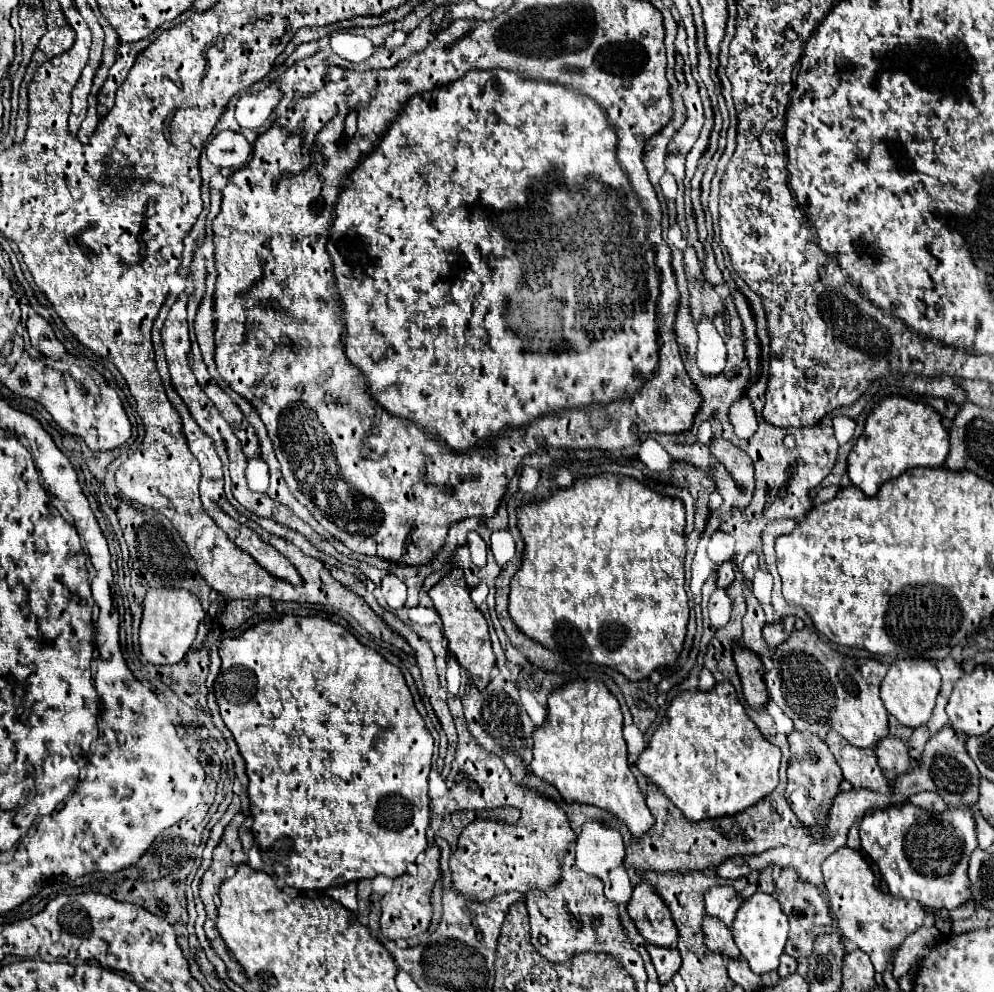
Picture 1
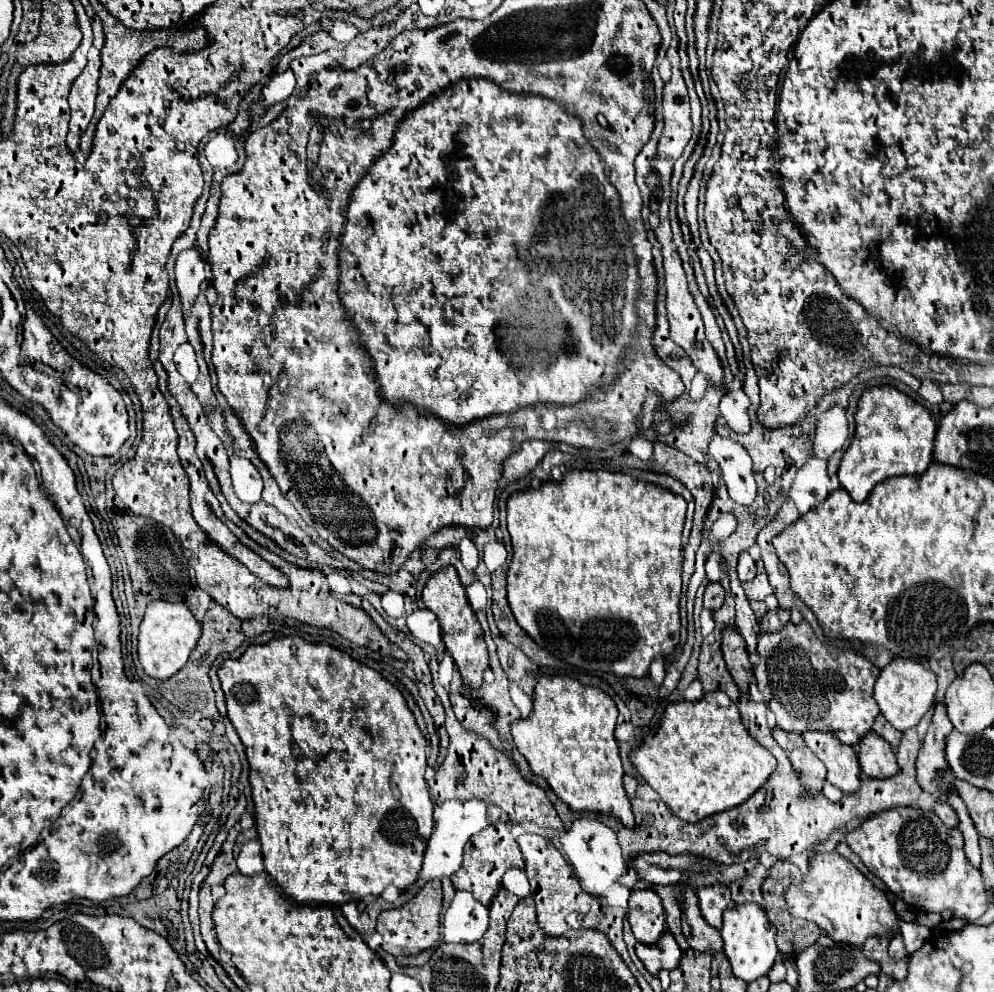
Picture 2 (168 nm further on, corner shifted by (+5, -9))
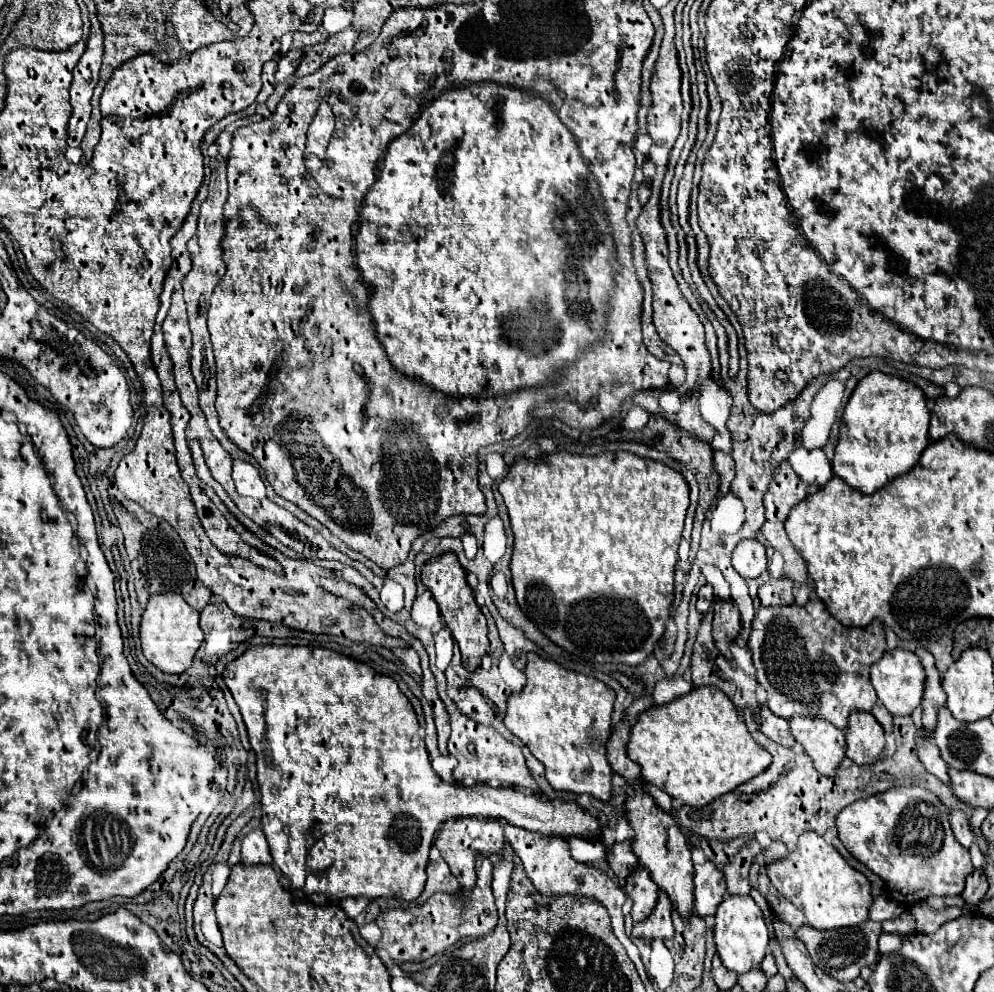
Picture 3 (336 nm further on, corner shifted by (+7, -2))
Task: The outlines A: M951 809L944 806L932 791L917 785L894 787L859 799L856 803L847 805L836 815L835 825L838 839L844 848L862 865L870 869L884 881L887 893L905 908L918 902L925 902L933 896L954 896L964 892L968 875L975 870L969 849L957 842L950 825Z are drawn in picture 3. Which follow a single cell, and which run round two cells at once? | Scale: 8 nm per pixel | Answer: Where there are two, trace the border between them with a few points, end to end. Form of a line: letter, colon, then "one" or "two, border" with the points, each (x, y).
A: one

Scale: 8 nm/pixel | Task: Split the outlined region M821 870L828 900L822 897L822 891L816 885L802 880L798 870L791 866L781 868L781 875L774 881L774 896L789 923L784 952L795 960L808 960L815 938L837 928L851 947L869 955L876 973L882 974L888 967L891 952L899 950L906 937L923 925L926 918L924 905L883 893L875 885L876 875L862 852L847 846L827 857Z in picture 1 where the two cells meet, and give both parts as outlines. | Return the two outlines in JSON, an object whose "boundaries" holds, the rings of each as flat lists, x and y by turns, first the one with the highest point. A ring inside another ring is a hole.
{"boundaries":[[[847,846,840,847,827,857,821,864,821,870,835,927,851,947,867,953,876,973,882,974,888,967,891,952,899,950,906,937,923,925,926,918,924,905,883,893,875,885,876,875,862,852]],[[791,866,781,868,781,875,774,881,774,896,779,901,784,915,789,923,788,939,784,952,795,960,808,960,812,953,813,941,821,934,833,932,835,921,830,914,828,900,822,897,822,891,799,876,798,870]]]}

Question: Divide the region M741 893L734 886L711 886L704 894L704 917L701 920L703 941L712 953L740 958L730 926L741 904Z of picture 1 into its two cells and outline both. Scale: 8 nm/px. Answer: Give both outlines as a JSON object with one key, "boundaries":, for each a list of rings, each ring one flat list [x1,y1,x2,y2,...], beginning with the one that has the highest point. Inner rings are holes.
{"boundaries":[[[711,886,704,894,704,912,711,917,719,918,727,928,730,928,741,899,741,893,736,892,734,886]],[[705,913,701,920,701,927,704,944,710,952,740,958,740,952,736,948,735,940,732,940,730,928,727,928,723,921]]]}

